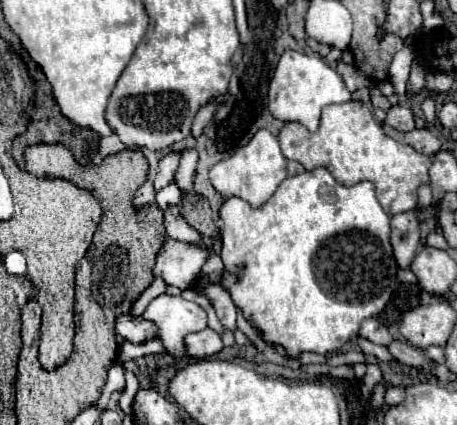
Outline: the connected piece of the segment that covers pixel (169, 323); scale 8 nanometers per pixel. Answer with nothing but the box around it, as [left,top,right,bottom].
[144,294,208,356]

